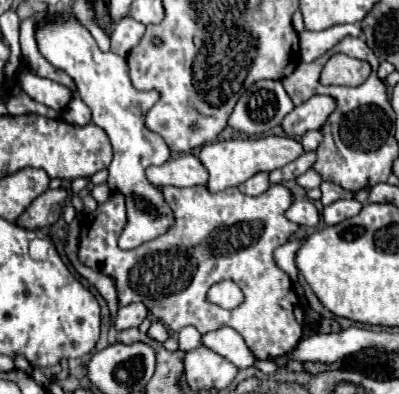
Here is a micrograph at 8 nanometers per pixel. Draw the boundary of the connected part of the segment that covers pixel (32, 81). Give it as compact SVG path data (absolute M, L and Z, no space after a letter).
M28 69L20 73L20 87L28 97L32 97L34 101L38 101L50 109L56 109L56 111L66 109L66 105L72 99L72 95L66 87L62 87L50 79L44 79L44 77L36 77Z

